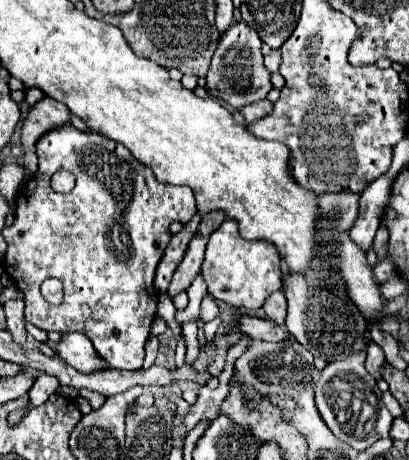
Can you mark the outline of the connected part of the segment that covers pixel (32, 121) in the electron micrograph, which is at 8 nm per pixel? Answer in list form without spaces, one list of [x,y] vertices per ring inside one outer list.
[[[45,96],[41,102],[37,102],[31,108],[31,112],[27,114],[23,122],[23,130],[21,130],[21,142],[25,150],[23,166],[27,174],[35,174],[35,168],[37,168],[37,154],[35,154],[37,140],[43,134],[55,128],[63,128],[63,126],[71,126],[71,112],[65,104]]]

